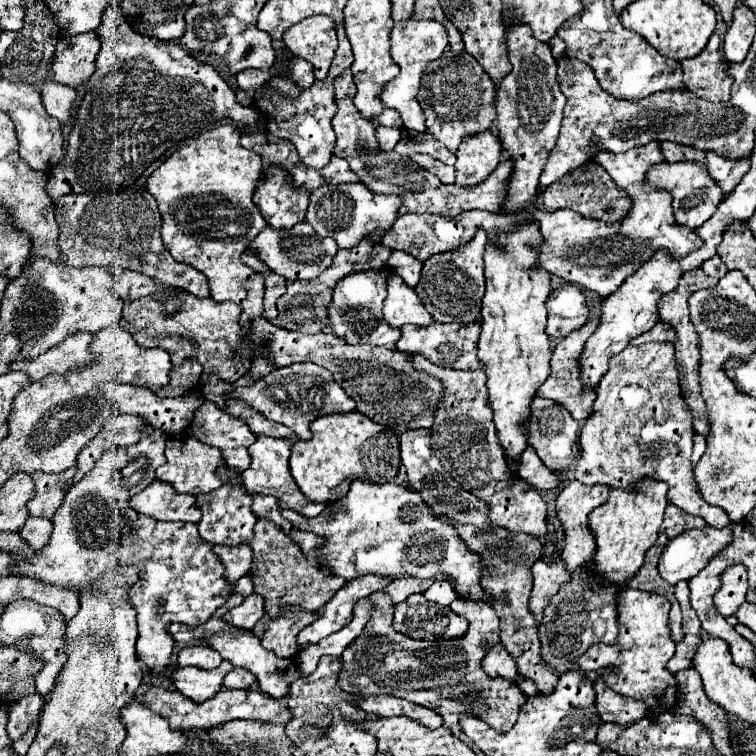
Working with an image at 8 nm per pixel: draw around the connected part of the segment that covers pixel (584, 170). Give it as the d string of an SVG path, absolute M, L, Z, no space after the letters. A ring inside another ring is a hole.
M586 161L584 165L576 167L572 173L566 173L560 177L560 181L554 181L544 189L542 195L542 205L546 211L556 211L556 209L572 209L580 213L584 219L598 219L608 225L622 221L628 215L628 209L632 209L632 199L616 187L612 177L606 173L604 167L596 165L596 161ZM606 205L612 207L612 211L606 211Z

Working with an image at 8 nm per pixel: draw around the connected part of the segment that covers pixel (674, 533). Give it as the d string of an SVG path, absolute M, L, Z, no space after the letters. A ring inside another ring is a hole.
M668 505L666 507L666 517L664 517L664 523L662 523L662 531L670 539L678 537L680 533L684 533L688 529L702 529L702 527L706 527L704 519L688 515L682 509L676 509L676 505Z

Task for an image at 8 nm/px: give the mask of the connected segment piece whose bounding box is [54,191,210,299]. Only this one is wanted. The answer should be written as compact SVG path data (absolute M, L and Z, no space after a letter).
M142 191L142 199L120 199L120 201L94 201L84 195L64 195L54 201L54 213L60 227L58 247L62 261L72 267L90 265L120 265L160 279L162 285L188 291L200 299L210 295L206 277L190 265L176 263L160 239L160 213L156 199Z

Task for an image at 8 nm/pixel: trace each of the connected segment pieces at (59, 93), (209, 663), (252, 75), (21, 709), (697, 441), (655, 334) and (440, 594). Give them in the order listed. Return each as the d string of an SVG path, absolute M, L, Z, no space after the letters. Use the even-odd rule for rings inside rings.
M50 79L44 81L44 85L42 85L42 103L44 103L46 111L52 117L56 117L60 123L70 119L70 109L72 109L74 99L76 99L74 89L66 87L66 85L60 85L56 81L50 81Z
M196 645L196 647L184 647L178 653L178 665L180 667L200 667L200 669L216 669L222 663L222 657L218 651L210 649L208 645Z
M246 69L246 71L240 71L240 73L236 75L238 85L240 85L248 95L252 95L256 89L262 89L268 79L270 79L268 71L260 71L260 69Z
M38 693L22 697L20 701L8 705L8 713L10 713L10 717L8 717L8 737L12 741L18 741L18 737L28 731L28 725L32 725L38 719L42 705L44 705L44 697L38 695Z
M696 435L693 438L694 443L694 453L692 453L692 467L696 467L696 463L700 461L700 457L704 455L704 451L706 451L706 439L704 437L700 437L700 435Z
M658 321L650 331L642 333L640 337L636 337L636 341L632 341L630 345L642 345L642 343L648 343L648 341L672 341L674 343L676 339L676 333L672 327L668 327L666 323Z
M436 581L424 595L428 601L438 603L442 607L448 607L456 599L456 591L452 589L452 585L448 581Z

